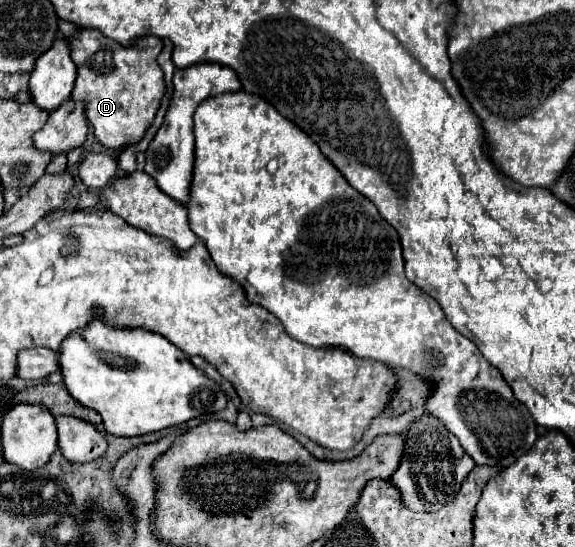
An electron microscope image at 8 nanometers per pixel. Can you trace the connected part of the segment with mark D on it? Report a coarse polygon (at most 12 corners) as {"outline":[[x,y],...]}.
{"outline":[[66,38],[72,100],[104,148],[136,144],[166,94],[162,40]]}

